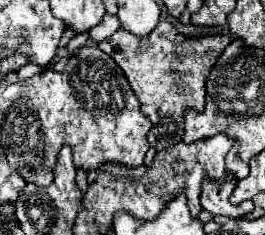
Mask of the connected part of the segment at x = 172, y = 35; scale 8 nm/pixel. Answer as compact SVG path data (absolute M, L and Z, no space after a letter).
M162 19L154 33L146 37L136 37L124 29L118 29L110 39L98 43L98 47L108 53L124 71L132 91L142 105L142 113L150 119L152 129L148 133L148 143L156 153L182 141L184 113L188 109L204 109L206 77L230 41L232 37L228 35L188 39L180 35L168 19Z

